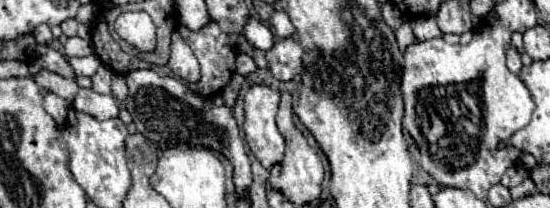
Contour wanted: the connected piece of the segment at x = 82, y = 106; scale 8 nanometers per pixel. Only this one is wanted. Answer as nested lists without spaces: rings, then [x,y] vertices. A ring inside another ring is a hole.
[[[80,89],[74,103],[74,109],[88,113],[96,119],[110,119],[110,117],[118,117],[118,101],[112,95],[100,95],[92,89]]]

